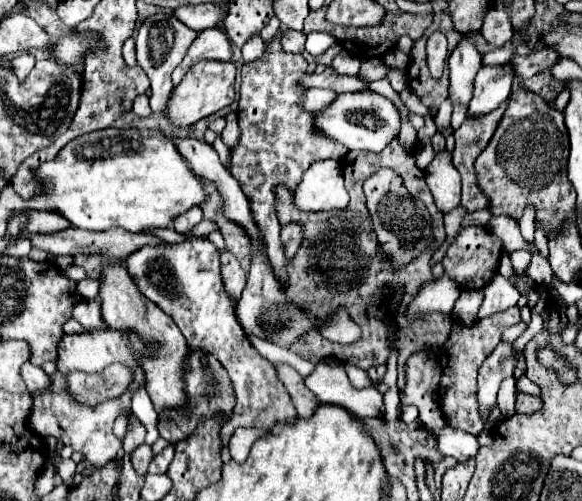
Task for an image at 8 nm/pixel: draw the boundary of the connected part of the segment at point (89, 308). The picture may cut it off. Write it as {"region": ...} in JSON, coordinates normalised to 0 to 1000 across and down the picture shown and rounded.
{"region":[[[139,597],[125,609],[125,637],[132,637],[146,657],[170,657],[180,653],[170,621],[170,601],[163,597]]]}

